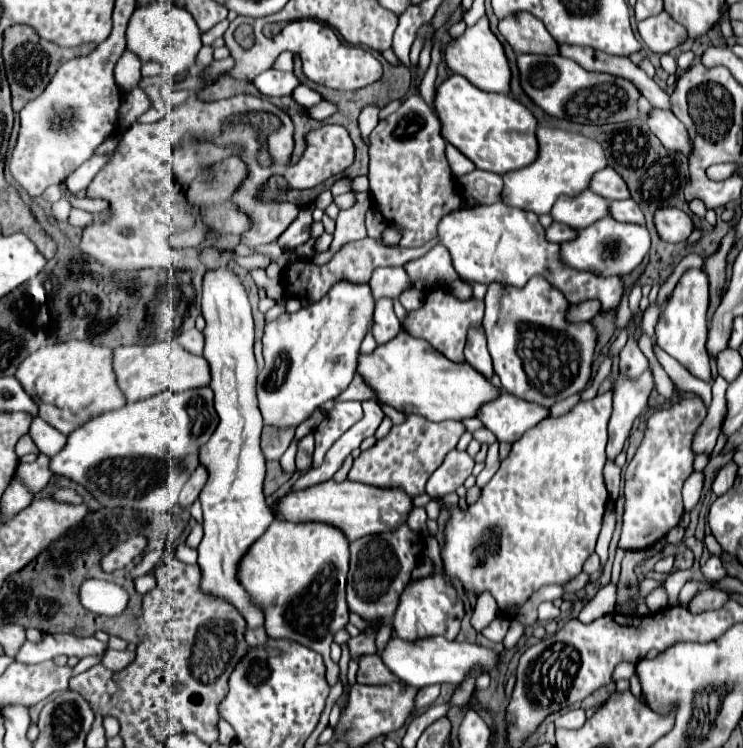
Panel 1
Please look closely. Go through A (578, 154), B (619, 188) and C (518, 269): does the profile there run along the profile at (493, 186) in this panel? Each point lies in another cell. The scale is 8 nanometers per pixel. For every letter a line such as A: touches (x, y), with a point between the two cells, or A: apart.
A: touches (503, 188)
B: apart
C: touches (490, 204)

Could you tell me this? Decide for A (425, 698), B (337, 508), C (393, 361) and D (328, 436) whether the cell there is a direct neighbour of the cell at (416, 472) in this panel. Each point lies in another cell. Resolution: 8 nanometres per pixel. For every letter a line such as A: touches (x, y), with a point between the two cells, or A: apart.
A: apart
B: touches (381, 486)
C: touches (431, 420)
D: apart

